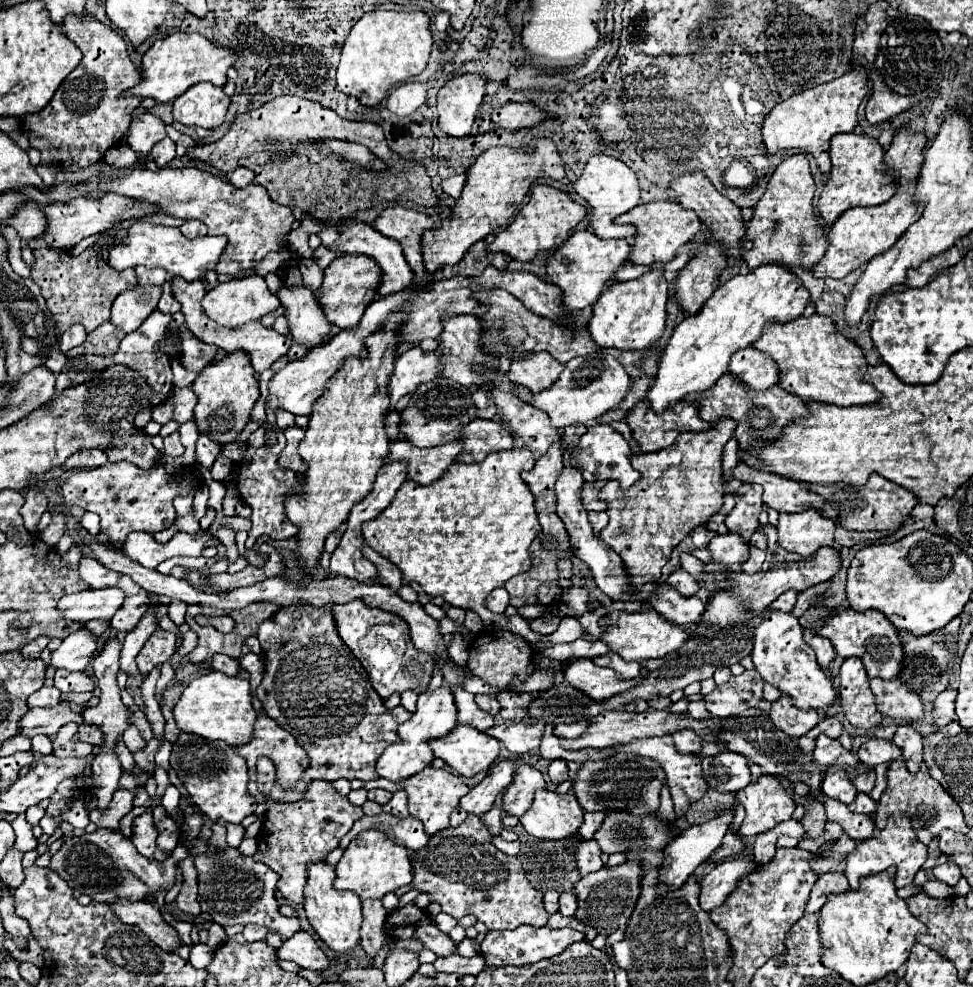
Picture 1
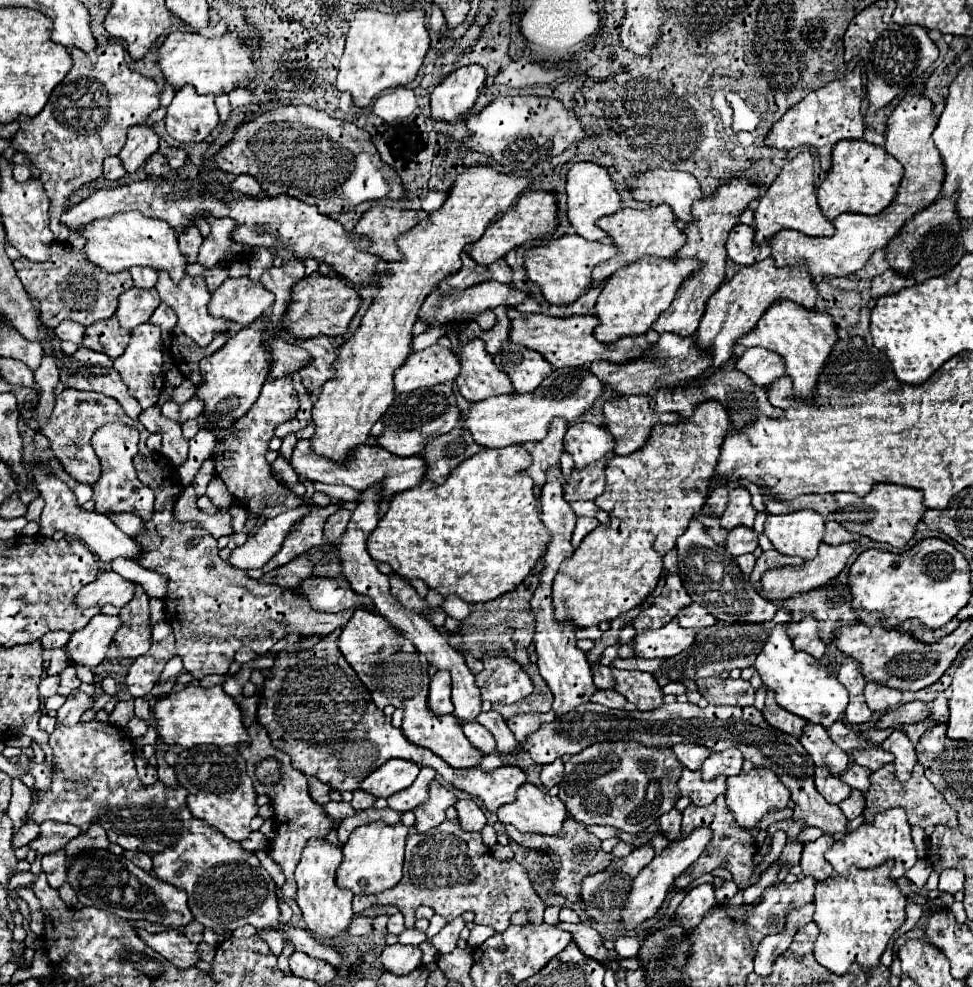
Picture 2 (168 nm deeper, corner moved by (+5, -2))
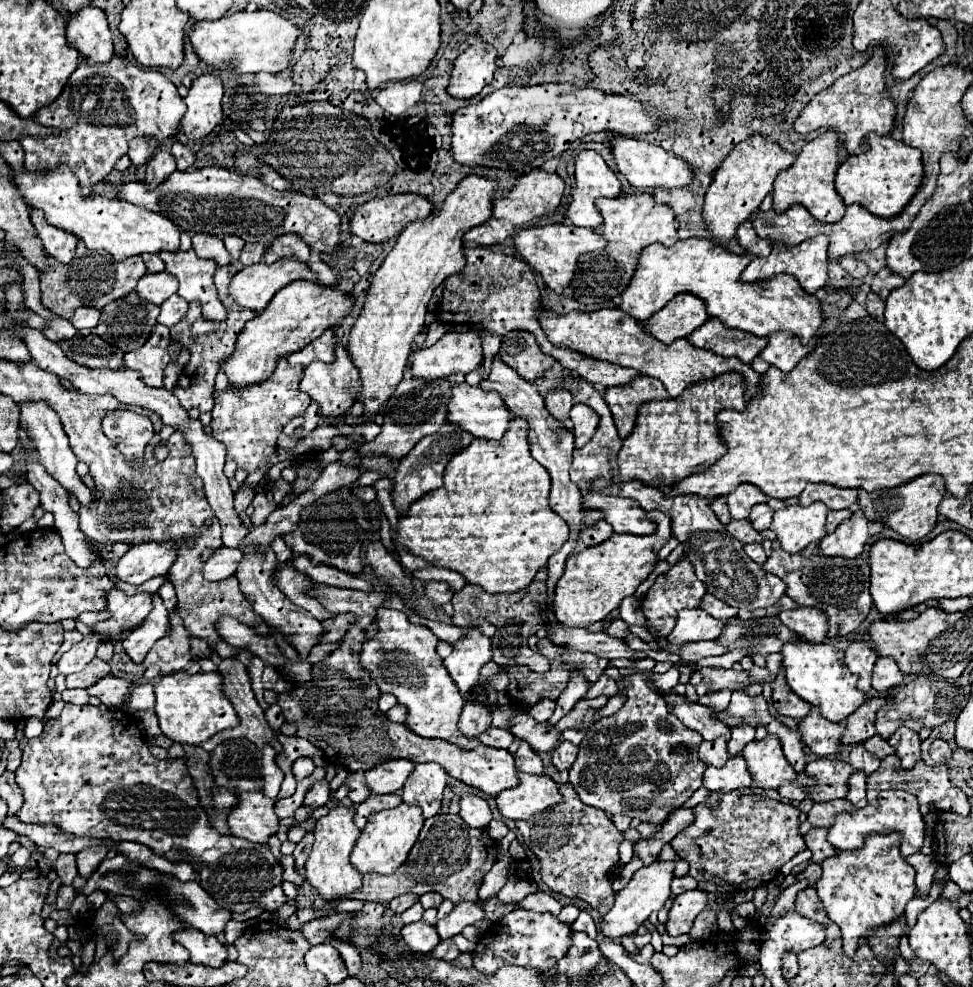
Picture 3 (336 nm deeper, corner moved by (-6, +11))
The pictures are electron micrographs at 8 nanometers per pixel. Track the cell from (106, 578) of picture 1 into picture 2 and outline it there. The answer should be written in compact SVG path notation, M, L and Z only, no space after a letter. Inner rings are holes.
M136 585L136 593L124 611L120 611L122 627L114 635L114 643L118 645L120 657L138 659L148 653L152 645L152 629L150 629L150 607L148 595L144 593L142 585Z

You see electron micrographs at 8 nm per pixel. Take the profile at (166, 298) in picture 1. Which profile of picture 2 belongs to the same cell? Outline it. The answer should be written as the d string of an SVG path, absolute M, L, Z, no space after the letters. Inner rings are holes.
M160 303L158 309L154 311L154 315L150 317L150 321L152 321L152 325L158 325L162 329L162 337L170 337L172 329L176 325L176 313L168 305Z

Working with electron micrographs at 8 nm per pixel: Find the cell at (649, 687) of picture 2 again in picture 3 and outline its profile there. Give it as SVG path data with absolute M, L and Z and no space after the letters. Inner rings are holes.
M673 690L665 694L665 702L671 714L675 714L687 728L697 730L705 740L713 740L715 736L731 736L731 730L723 726L723 722L715 722L711 714L707 714L707 708L687 700L687 696L679 696Z

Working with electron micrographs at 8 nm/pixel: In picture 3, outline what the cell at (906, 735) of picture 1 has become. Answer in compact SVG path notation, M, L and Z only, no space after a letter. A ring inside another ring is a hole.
M901 726L891 738L889 744L895 746L897 756L901 758L901 766L903 768L911 768L915 766L917 760L921 760L921 738L915 730Z

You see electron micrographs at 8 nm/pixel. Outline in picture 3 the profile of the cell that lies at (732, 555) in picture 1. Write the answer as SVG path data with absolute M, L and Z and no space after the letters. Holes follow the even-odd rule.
M757 504L749 514L749 522L757 532L767 530L771 526L771 518L773 518L773 510L767 504Z

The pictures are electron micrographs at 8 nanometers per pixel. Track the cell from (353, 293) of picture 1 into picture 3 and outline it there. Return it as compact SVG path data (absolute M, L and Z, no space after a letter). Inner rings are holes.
M295 280L287 288L279 290L267 308L245 324L237 336L233 354L221 360L221 370L227 374L231 388L249 388L267 380L273 374L279 358L299 352L327 328L341 324L353 310L353 304L355 298L351 294L343 292L339 286L325 286L321 282Z

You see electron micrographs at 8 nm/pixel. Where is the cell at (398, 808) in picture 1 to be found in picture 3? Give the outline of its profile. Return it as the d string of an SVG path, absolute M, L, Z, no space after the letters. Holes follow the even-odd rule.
M435 762L417 764L407 778L402 790L405 804L419 806L425 818L431 818L441 808L443 788L447 786L447 772Z

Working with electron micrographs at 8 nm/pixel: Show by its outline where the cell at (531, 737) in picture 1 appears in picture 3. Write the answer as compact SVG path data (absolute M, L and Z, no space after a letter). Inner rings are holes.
M541 700L541 702L537 702L535 706L531 706L529 714L531 714L537 722L545 722L545 720L551 718L553 710L555 710L555 702L553 702L553 700Z

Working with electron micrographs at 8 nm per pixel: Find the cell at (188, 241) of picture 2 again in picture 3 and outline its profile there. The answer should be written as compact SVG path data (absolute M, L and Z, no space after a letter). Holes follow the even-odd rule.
M195 234L193 236L193 250L195 250L195 254L199 254L199 258L211 258L219 266L231 264L231 256L229 256L223 240L213 234Z

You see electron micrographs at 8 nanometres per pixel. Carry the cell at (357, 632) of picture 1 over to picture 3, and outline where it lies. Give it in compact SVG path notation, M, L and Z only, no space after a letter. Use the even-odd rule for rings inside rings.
M379 608L373 624L377 626L377 634L363 640L359 658L371 678L377 682L379 690L393 694L399 704L407 706L405 724L423 738L441 738L463 750L473 750L479 746L477 738L467 738L457 728L465 702L435 652L439 638L427 626L409 622L407 614L401 610ZM387 642L393 650L387 650Z

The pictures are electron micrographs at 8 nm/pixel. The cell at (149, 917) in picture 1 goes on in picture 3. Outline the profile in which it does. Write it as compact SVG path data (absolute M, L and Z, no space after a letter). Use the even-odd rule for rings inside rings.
M183 928L179 932L173 932L173 940L189 950L193 964L221 966L227 960L225 946L215 936L203 934L195 928Z

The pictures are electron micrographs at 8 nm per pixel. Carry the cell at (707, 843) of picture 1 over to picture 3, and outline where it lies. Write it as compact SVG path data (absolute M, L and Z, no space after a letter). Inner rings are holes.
M655 860L651 866L643 866L631 878L631 882L617 892L613 908L603 916L601 932L609 938L621 938L627 934L635 934L637 928L653 914L659 912L667 898L671 896L671 878L675 870L675 860Z

